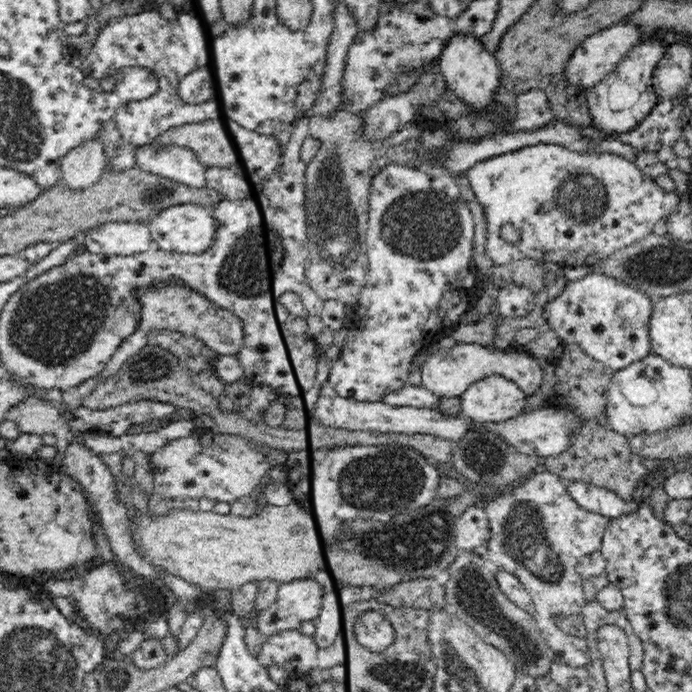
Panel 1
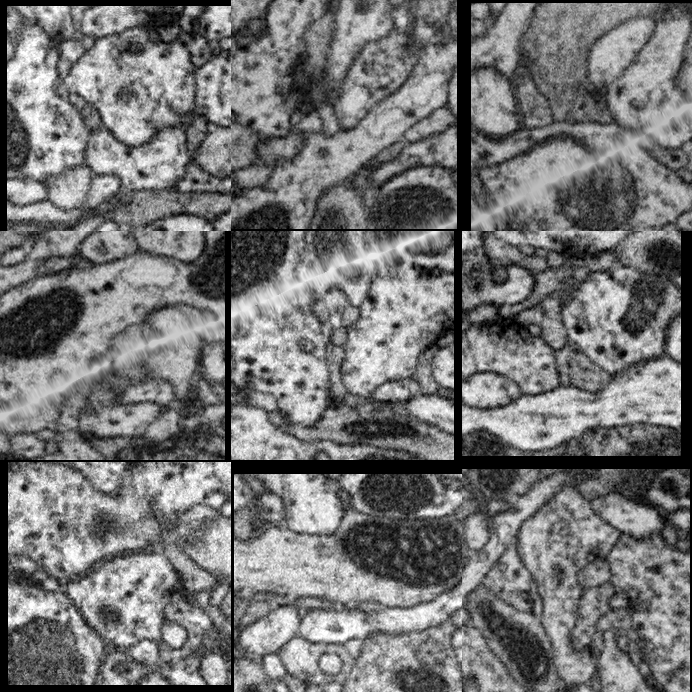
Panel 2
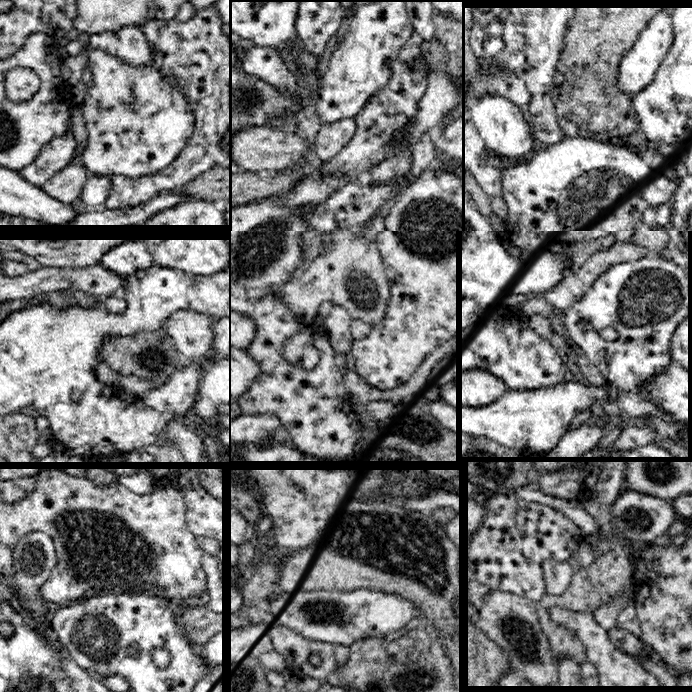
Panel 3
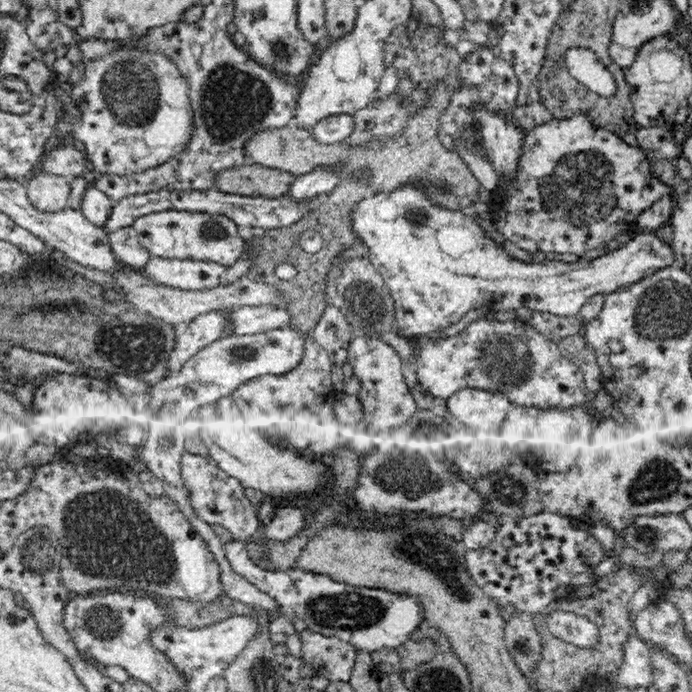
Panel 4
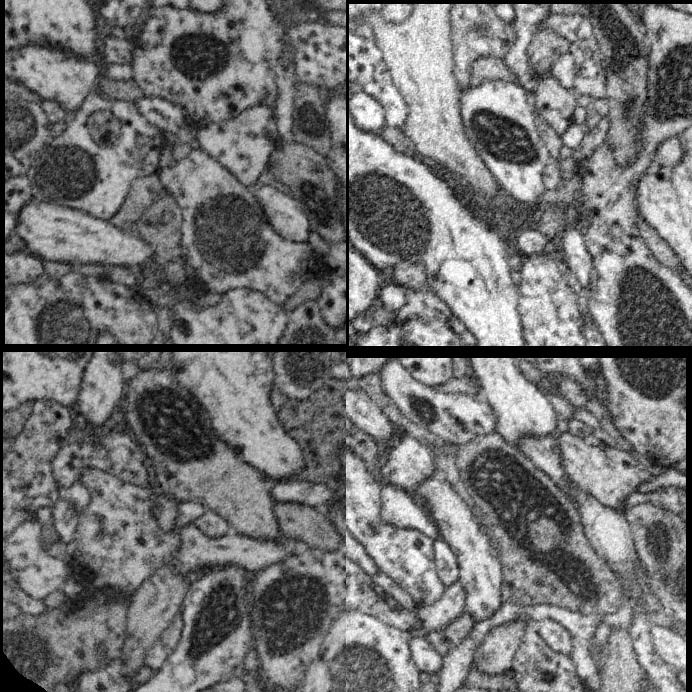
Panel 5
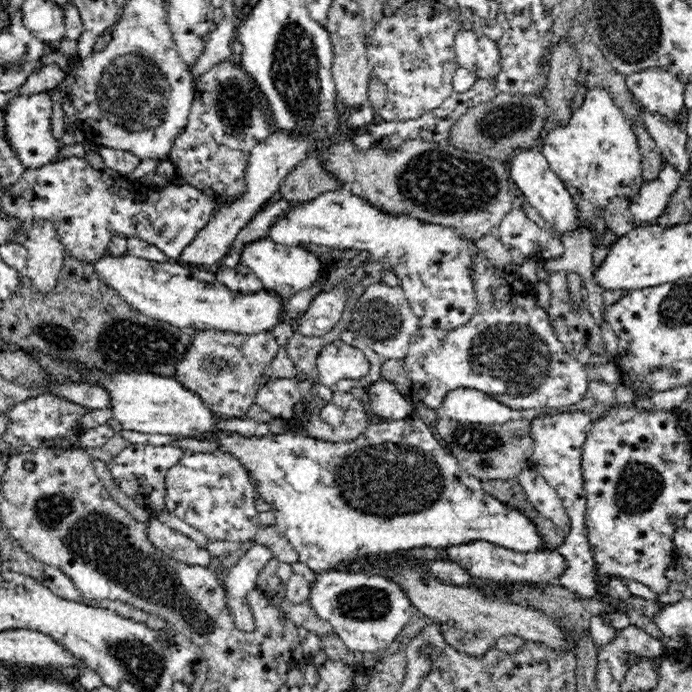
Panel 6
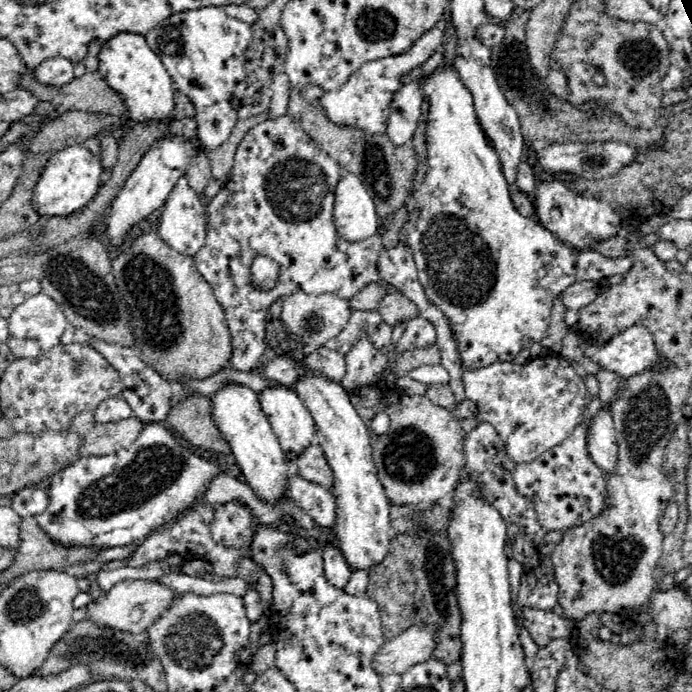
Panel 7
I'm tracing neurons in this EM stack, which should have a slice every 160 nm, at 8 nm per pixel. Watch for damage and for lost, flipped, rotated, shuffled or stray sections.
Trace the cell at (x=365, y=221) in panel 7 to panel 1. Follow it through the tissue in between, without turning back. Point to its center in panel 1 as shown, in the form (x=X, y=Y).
(x=495, y=399)

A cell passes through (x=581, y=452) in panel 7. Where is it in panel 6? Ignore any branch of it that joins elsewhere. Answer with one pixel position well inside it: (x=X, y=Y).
(x=141, y=470)

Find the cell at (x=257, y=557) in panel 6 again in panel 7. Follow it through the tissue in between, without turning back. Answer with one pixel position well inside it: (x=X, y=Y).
(x=630, y=353)

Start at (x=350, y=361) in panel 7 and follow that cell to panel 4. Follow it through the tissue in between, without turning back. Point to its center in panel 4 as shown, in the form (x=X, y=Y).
(x=274, y=401)

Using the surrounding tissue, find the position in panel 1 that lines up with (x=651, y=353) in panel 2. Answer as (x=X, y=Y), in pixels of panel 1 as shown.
(x=654, y=362)

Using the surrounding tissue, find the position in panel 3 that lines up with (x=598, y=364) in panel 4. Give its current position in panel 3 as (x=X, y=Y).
(x=588, y=351)

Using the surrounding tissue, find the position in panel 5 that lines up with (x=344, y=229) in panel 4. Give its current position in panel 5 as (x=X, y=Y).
(x=276, y=443)

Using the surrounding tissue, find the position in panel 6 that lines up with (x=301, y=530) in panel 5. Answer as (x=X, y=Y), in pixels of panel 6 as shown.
(x=276, y=175)

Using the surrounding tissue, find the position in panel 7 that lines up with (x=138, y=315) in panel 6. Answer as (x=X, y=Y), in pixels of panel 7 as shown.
(x=396, y=550)

